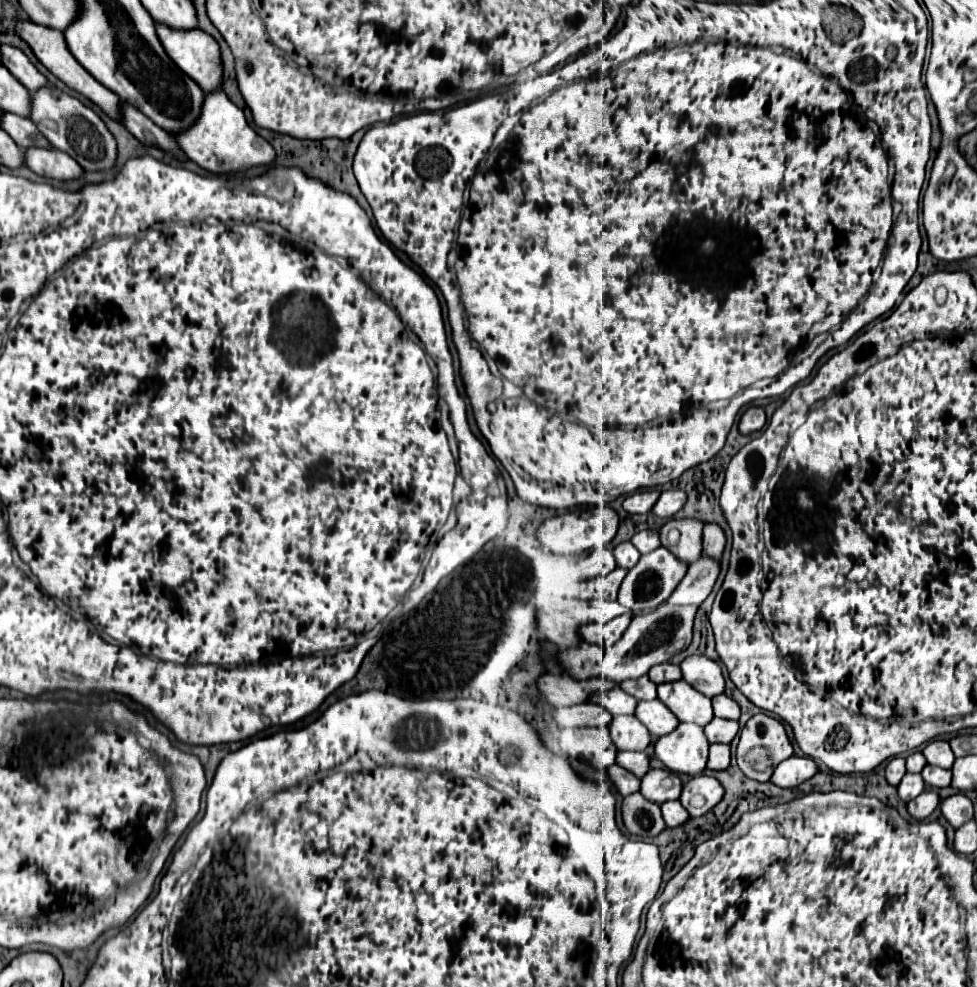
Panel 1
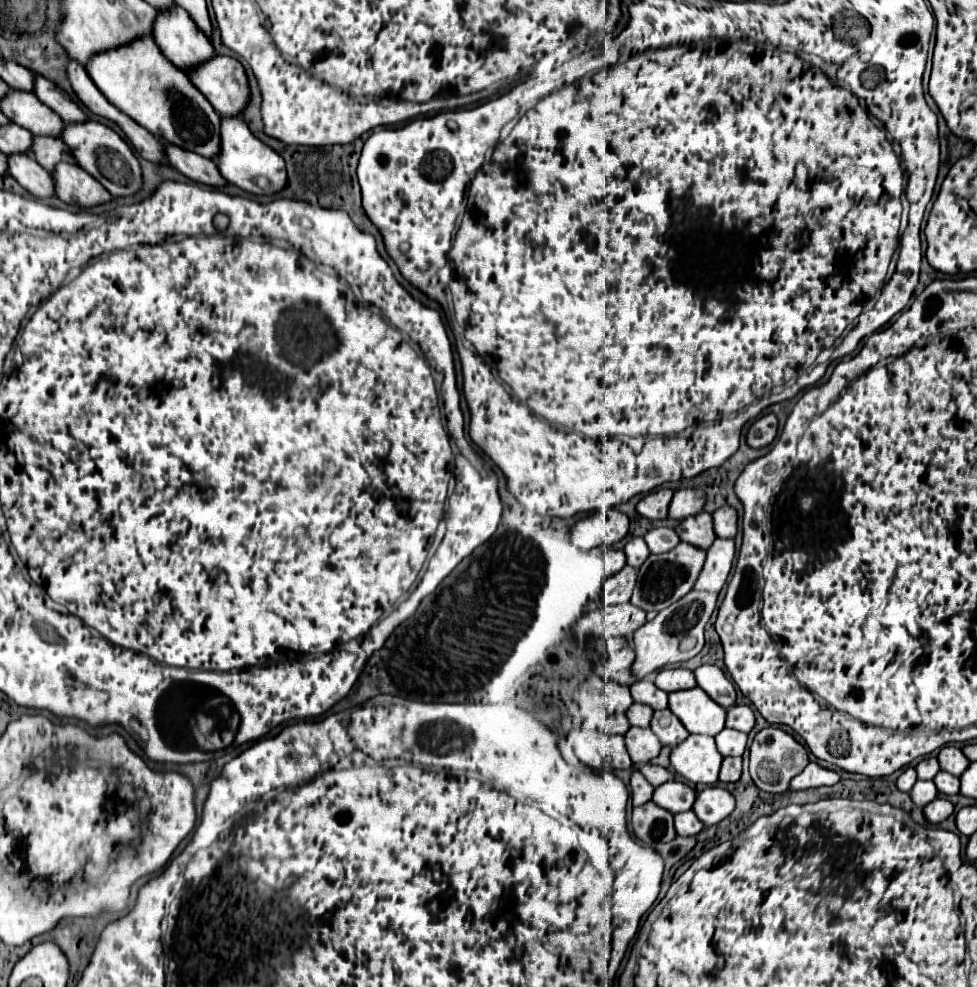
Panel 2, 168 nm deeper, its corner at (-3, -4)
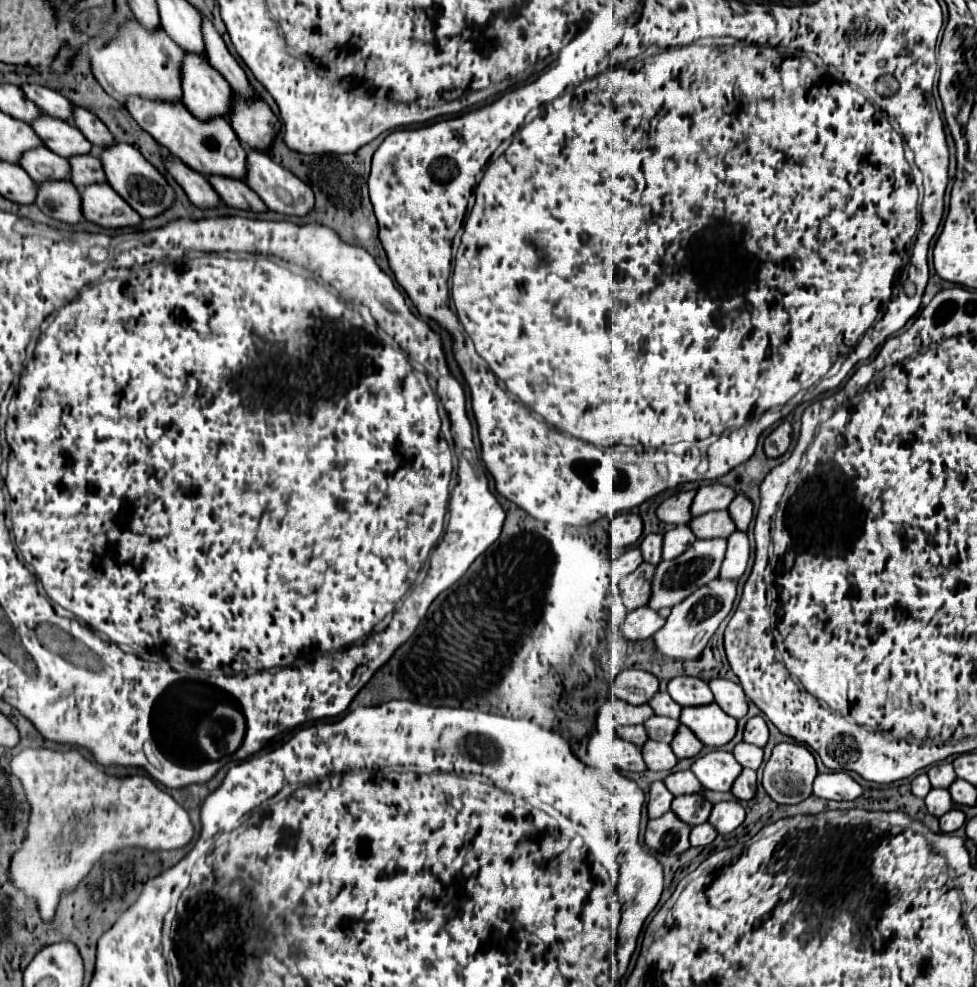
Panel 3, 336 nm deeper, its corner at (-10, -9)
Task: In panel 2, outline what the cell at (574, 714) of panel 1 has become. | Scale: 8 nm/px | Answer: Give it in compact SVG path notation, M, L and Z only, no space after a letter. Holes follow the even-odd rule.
M613 714L607 718L605 726L599 730L607 732L607 734L625 734L629 730L629 722L627 722L625 714Z

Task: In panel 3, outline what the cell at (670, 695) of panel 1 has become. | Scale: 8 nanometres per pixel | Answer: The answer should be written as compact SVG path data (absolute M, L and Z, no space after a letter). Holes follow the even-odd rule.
M716 703L702 707L686 707L682 709L680 721L690 731L694 731L694 735L708 747L722 747L730 743L738 727L738 721L726 715Z

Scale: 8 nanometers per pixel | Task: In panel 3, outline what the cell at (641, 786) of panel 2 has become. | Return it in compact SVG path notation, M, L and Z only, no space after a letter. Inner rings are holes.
M662 781L652 783L650 785L650 801L648 801L648 815L650 815L650 819L658 819L666 811L670 811L672 799L674 799L674 795L666 789L666 785Z

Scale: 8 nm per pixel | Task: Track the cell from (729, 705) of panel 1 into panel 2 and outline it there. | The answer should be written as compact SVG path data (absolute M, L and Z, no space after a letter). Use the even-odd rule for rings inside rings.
M739 704L727 708L727 726L741 732L749 732L755 726L753 710L749 706L739 706Z

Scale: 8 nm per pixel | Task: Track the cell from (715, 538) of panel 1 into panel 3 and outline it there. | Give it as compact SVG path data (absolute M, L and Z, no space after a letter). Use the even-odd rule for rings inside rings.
M738 495L730 507L728 507L738 531L746 531L748 529L748 523L752 521L752 511L754 511L754 505L752 501L746 497L746 495Z

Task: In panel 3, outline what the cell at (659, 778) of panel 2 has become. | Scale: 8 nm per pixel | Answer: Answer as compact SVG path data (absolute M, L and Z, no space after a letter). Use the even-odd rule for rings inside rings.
M680 771L680 773L672 773L664 779L664 785L668 787L668 791L672 795L690 795L690 793L702 793L704 787L700 785L700 781L696 779L696 775L692 771Z

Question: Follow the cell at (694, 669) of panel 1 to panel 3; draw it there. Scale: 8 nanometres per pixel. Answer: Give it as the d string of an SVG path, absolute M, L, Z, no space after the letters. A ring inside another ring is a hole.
M712 679L710 689L714 693L716 703L724 713L728 713L734 719L742 719L748 713L748 701L744 695L744 689L728 679Z

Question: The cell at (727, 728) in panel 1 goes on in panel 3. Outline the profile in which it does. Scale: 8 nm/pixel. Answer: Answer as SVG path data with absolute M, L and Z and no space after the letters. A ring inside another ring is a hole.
M738 743L734 747L734 757L736 761L742 765L742 767L748 767L748 769L758 769L762 765L762 759L764 759L764 751L754 747L754 745L748 745L748 743Z

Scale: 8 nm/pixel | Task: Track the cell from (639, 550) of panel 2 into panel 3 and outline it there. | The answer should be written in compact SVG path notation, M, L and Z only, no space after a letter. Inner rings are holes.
M662 533L646 535L640 545L640 551L642 551L642 557L646 563L658 565L662 561Z

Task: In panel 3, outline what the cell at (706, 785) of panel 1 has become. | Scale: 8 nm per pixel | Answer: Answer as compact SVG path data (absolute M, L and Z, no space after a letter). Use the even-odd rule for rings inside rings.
M722 801L722 803L714 805L708 821L714 825L714 829L720 835L726 835L744 823L744 815L746 815L746 811L738 801Z

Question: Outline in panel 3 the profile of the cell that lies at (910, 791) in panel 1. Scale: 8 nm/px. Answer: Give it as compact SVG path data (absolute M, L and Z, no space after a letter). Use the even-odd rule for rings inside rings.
M932 789L924 801L926 801L928 813L934 817L942 817L944 813L948 813L954 807L954 801L948 789Z

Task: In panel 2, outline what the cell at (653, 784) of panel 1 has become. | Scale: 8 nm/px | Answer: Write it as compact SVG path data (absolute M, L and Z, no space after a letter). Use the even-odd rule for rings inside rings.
M671 780L671 782L665 782L665 784L657 786L651 800L657 806L661 806L661 808L673 812L673 814L677 814L677 812L691 810L693 800L695 800L695 790L689 788L685 782Z

